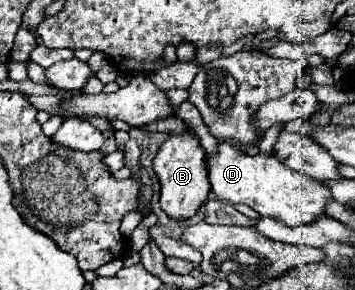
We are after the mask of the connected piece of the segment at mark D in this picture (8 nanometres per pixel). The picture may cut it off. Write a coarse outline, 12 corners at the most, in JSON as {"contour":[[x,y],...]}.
{"contour":[[226,143],[208,161],[218,199],[288,227],[326,215],[332,191],[278,157]]}

